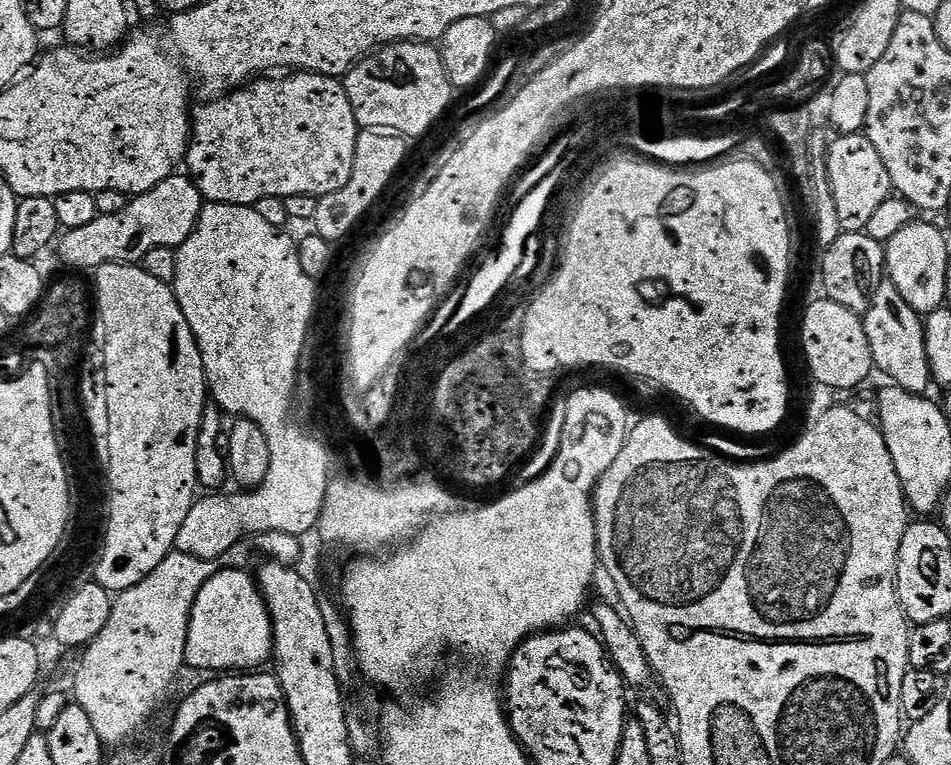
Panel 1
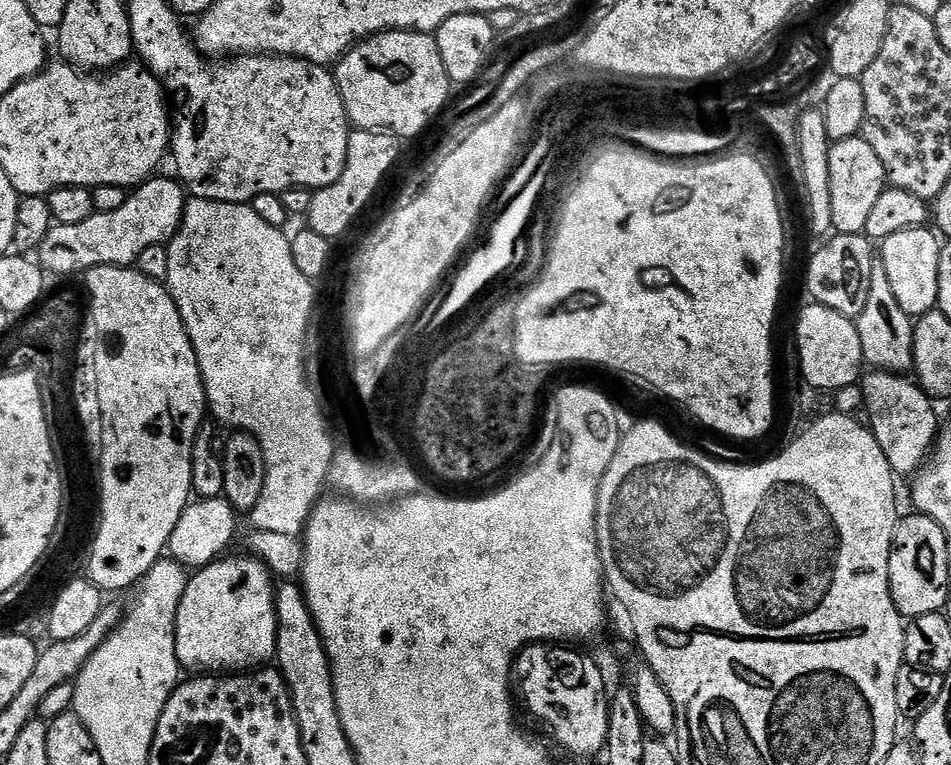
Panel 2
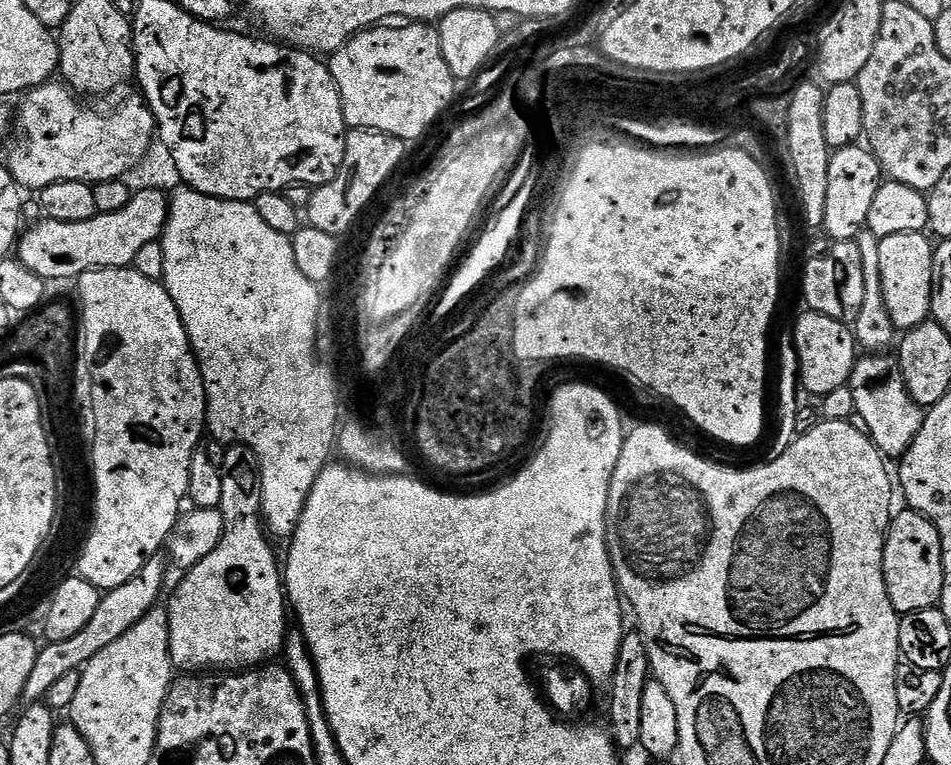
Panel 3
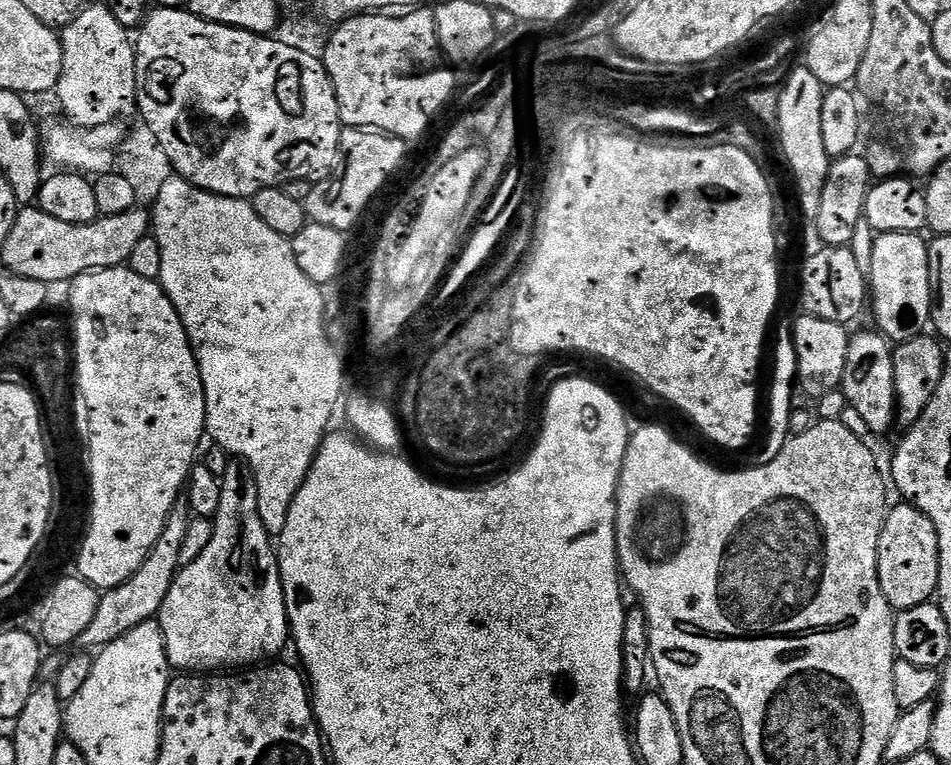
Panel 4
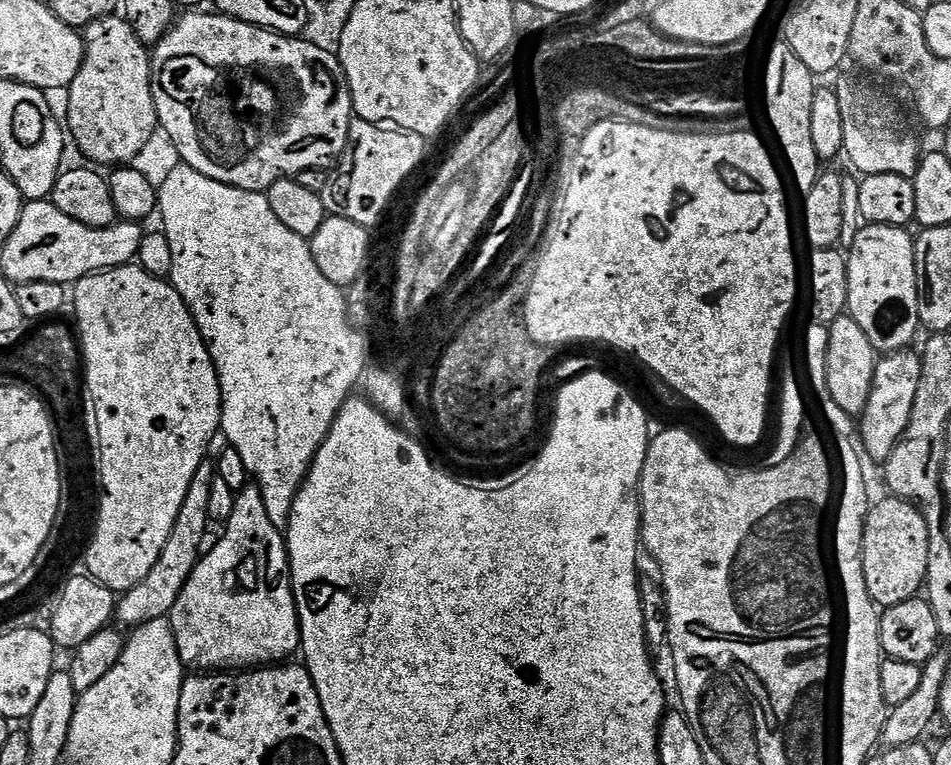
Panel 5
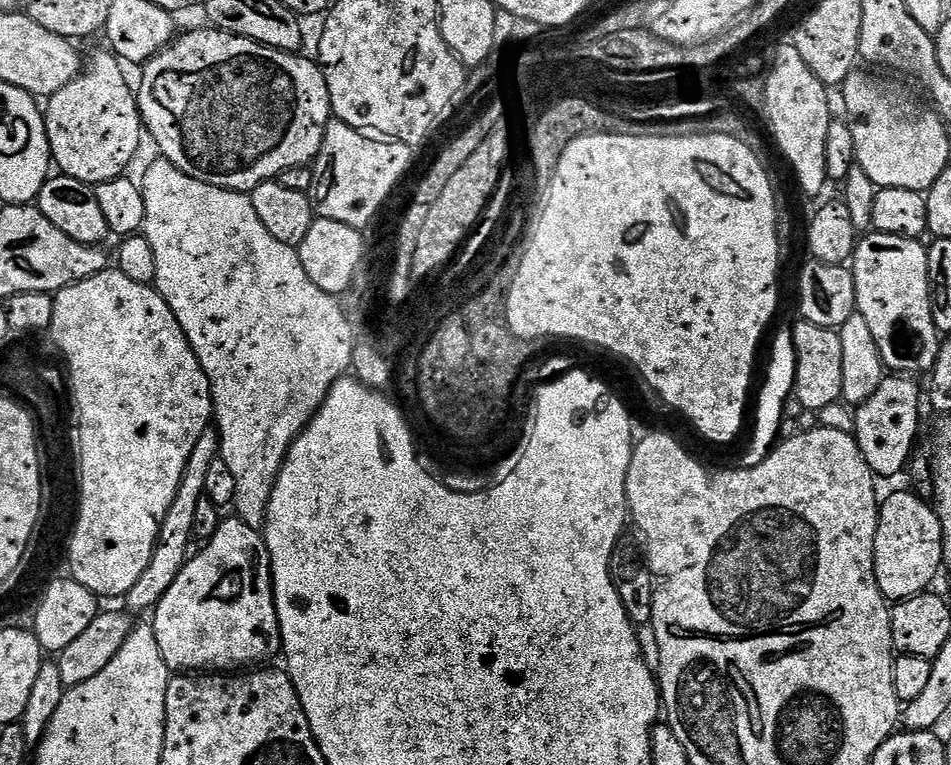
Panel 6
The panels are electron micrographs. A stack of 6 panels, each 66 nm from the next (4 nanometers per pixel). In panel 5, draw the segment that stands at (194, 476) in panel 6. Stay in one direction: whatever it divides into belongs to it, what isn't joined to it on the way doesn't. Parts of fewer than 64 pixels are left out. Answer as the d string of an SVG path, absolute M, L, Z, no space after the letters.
M200 474L183 489L182 496L184 501L176 512L172 533L169 534L164 549L158 552L158 559L149 568L148 575L135 588L129 588L115 601L115 619L118 618L122 623L129 624L129 629L135 630L141 624L151 624L161 619L160 608L164 608L168 600L175 602L172 596L178 598L183 584L202 555L202 549L205 547L204 531L208 528L208 515L213 515L214 512L214 489L212 490L212 484L204 474Z

